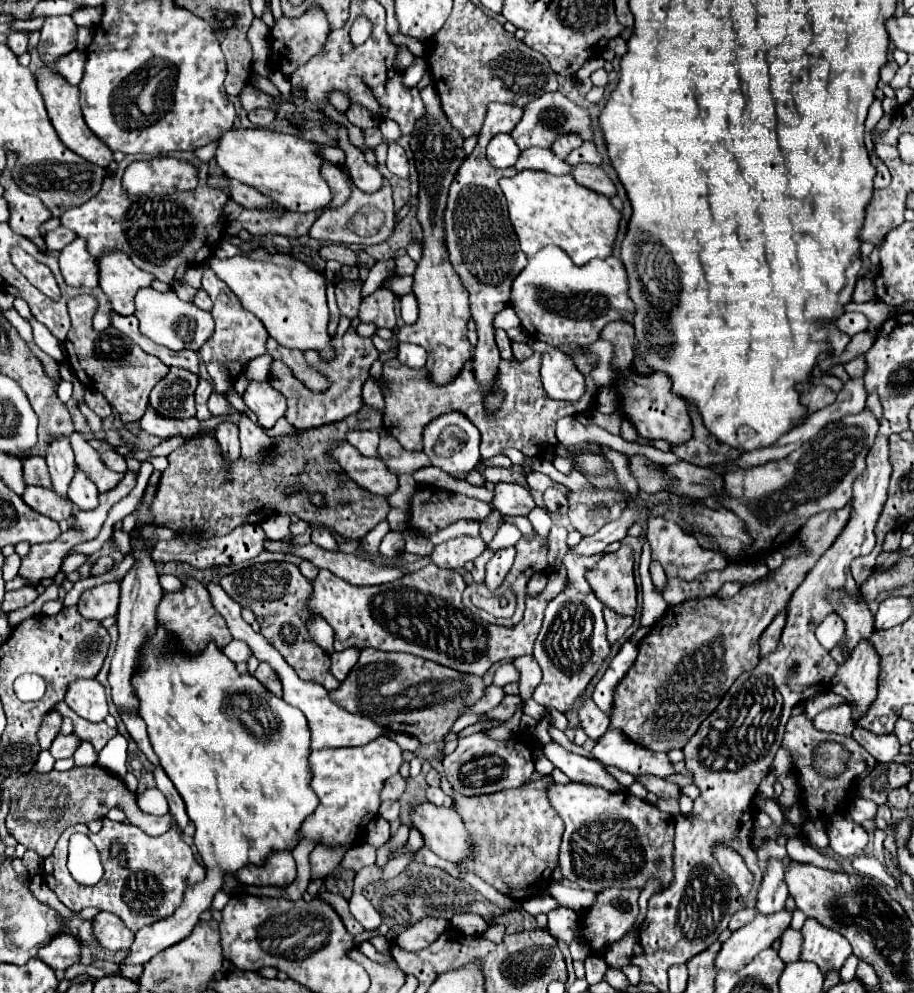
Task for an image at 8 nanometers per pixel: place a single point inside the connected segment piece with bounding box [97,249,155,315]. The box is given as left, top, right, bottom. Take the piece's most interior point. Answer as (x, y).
(118, 277)

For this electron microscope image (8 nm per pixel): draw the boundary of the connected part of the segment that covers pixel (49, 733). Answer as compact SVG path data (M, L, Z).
M51 711L51 713L47 713L45 717L43 717L43 723L41 723L41 727L39 727L39 745L41 745L41 749L47 749L49 745L51 745L51 741L55 739L55 735L59 733L59 725L61 725L61 715L59 713L55 713L55 711Z

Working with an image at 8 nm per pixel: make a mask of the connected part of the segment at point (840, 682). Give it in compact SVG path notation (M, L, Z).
M861 639L853 649L851 657L843 661L839 667L831 689L843 695L849 703L855 703L853 721L857 721L863 711L877 697L877 677L879 677L879 653L869 643L869 639Z

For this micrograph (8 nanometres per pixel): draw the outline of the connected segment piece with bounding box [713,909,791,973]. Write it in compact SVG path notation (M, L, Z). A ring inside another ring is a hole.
M783 909L779 915L759 915L733 931L731 937L723 943L721 951L715 957L715 971L739 971L743 969L757 953L767 949L781 933L789 927L791 913Z

